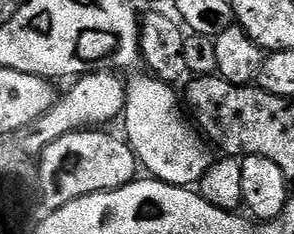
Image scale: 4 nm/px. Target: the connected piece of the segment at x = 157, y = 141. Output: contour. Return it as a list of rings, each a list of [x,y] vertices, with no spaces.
[[[153,74],[138,75],[126,85],[126,132],[124,138],[139,164],[153,178],[174,187],[193,188],[208,173],[212,162],[211,148],[197,126],[188,118],[183,100],[173,86]]]

